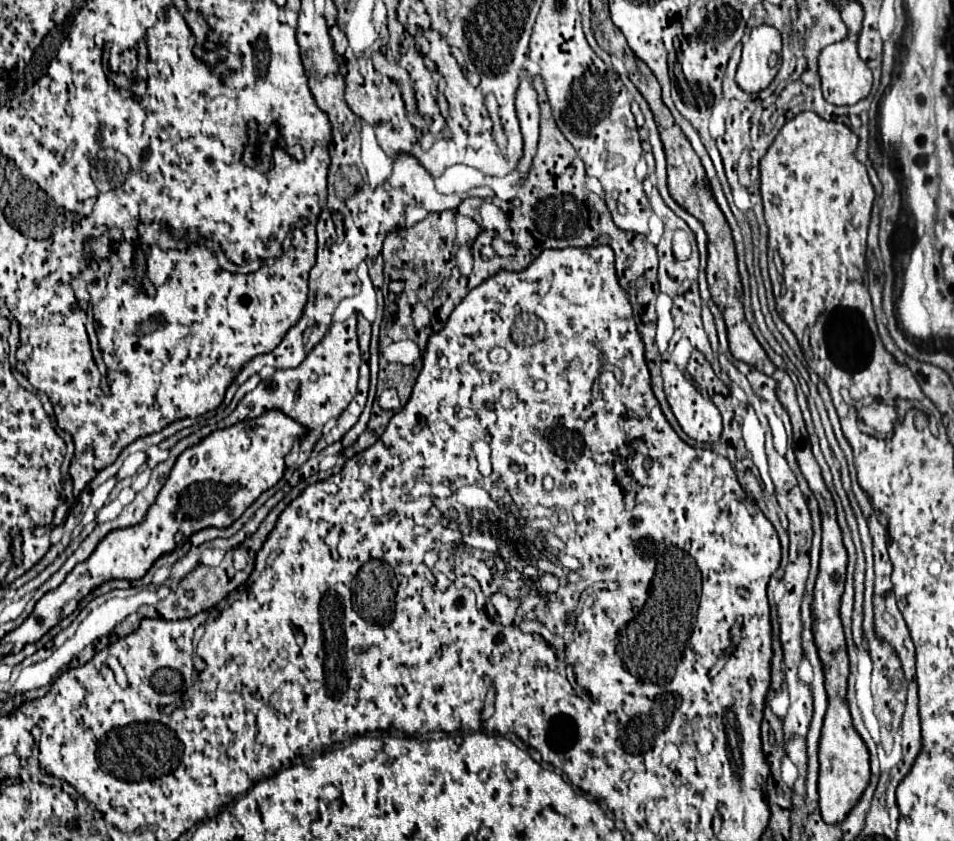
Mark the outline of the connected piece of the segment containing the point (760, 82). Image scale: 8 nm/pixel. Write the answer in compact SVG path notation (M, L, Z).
M771 26L753 28L743 42L743 56L737 66L737 84L745 92L759 92L769 86L777 74L777 66L769 66L769 58L781 54L781 34Z

